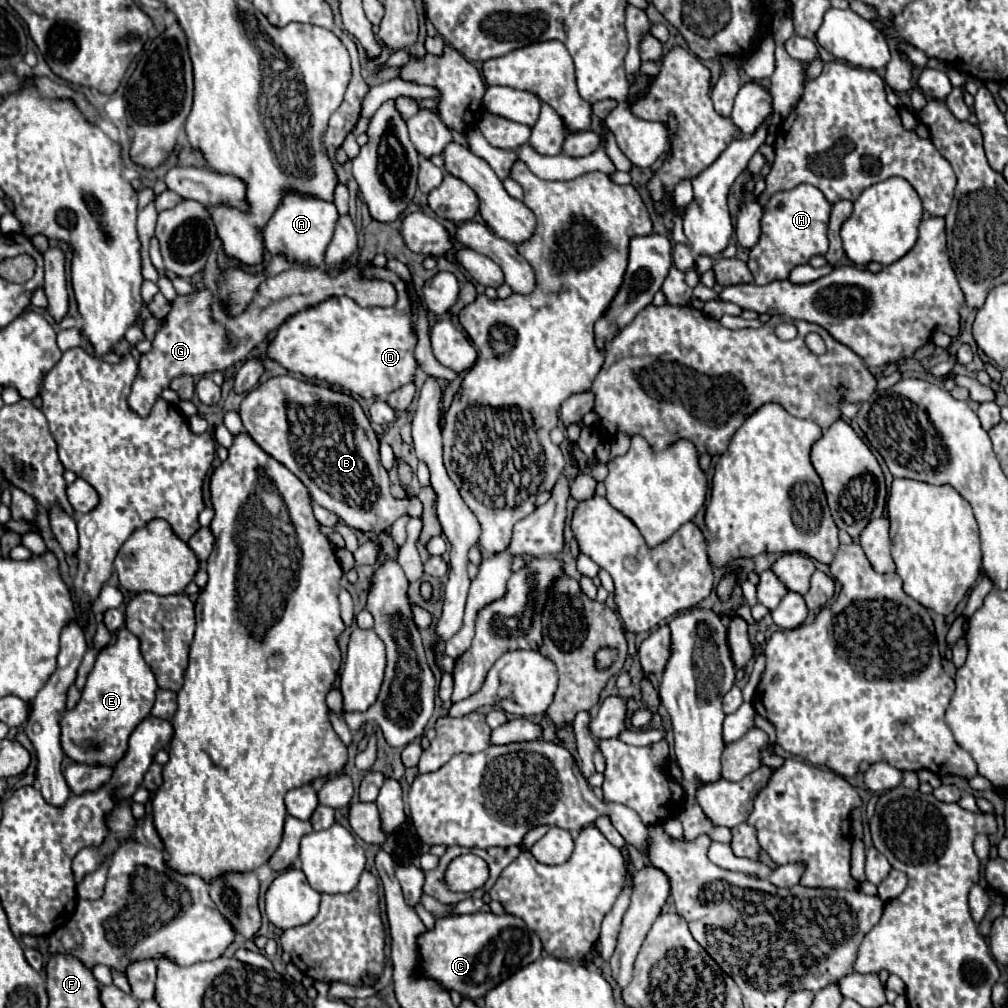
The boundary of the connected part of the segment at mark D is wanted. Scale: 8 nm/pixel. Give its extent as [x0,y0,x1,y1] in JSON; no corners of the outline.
[265,286,417,400]

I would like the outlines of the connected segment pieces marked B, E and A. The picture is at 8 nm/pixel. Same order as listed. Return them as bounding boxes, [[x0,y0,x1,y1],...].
[[239,376,421,534],[61,628,157,766],[261,190,337,266]]

